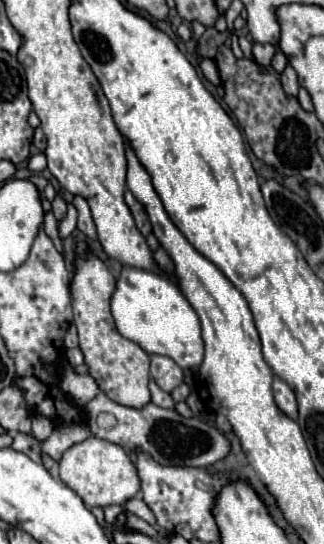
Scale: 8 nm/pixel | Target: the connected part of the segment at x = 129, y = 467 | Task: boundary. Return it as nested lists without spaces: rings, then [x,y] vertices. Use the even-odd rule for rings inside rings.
[[[88,437],[86,441],[72,445],[60,459],[60,479],[82,497],[86,507],[124,505],[140,491],[140,479],[136,465],[124,447],[100,437]]]

